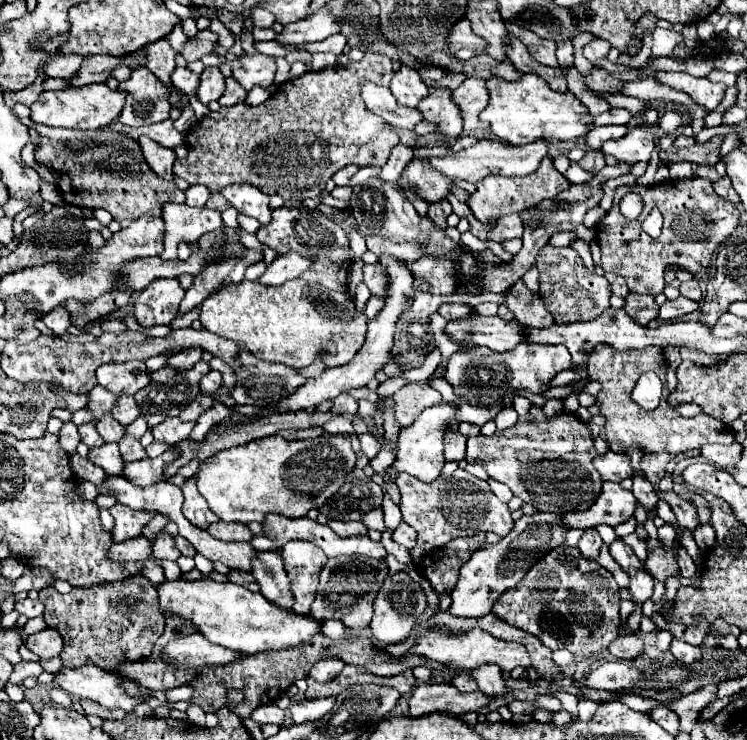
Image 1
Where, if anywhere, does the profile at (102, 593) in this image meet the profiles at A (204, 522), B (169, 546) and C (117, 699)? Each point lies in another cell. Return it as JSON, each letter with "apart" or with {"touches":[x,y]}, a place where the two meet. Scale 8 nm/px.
{"A":"apart","B":"apart","C":{"touches":[94,665]}}

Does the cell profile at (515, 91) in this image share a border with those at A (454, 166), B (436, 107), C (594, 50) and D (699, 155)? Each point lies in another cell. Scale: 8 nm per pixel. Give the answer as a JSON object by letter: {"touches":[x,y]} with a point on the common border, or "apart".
{"A":{"touches":[522,145]},"B":"apart","C":"apart","D":"apart"}

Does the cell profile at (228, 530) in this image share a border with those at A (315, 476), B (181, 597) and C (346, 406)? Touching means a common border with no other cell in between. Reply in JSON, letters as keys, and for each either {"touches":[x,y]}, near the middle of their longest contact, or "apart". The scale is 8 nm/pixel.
{"A":{"touches":[233,521]},"B":"apart","C":"apart"}

